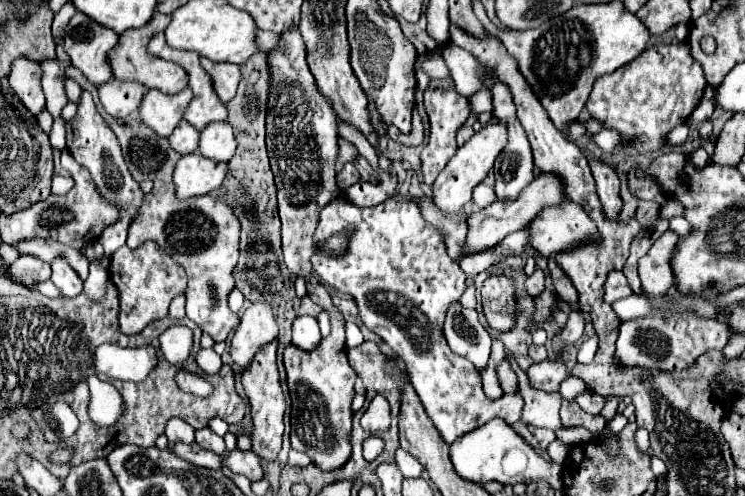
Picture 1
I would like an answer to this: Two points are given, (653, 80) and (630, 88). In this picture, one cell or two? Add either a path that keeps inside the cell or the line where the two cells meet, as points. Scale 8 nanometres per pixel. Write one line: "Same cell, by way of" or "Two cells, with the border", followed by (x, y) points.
Same cell, by way of (641, 72)

